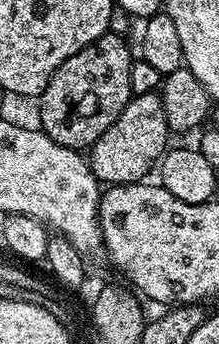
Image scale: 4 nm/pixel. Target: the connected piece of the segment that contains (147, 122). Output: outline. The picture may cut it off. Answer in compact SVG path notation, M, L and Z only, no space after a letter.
M160 93L134 94L123 112L119 112L115 124L111 124L111 128L107 128L107 132L103 132L103 136L93 143L87 161L98 183L127 186L130 182L148 179L149 169L160 163L161 155L170 145L169 138L171 131Z

